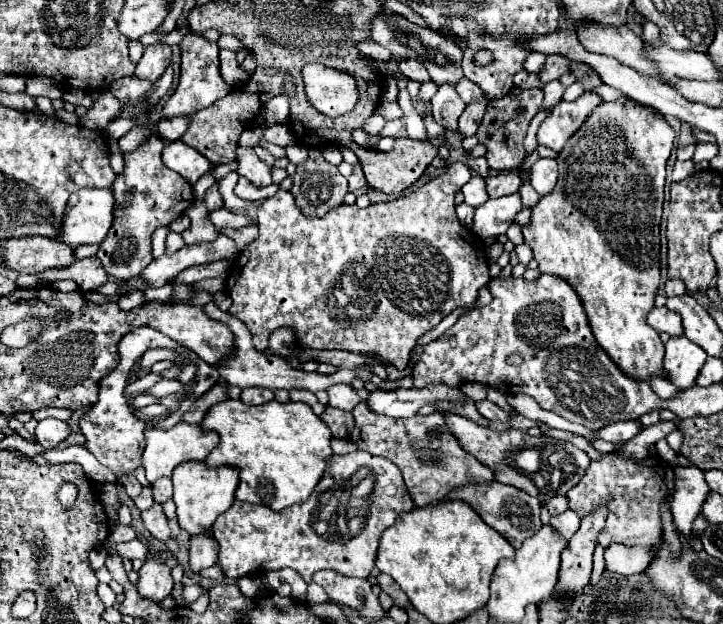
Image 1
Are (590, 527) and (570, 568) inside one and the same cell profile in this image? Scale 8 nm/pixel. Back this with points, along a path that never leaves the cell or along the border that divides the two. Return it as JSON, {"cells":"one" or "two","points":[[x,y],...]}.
{"cells":"one","points":[[581,573]]}

